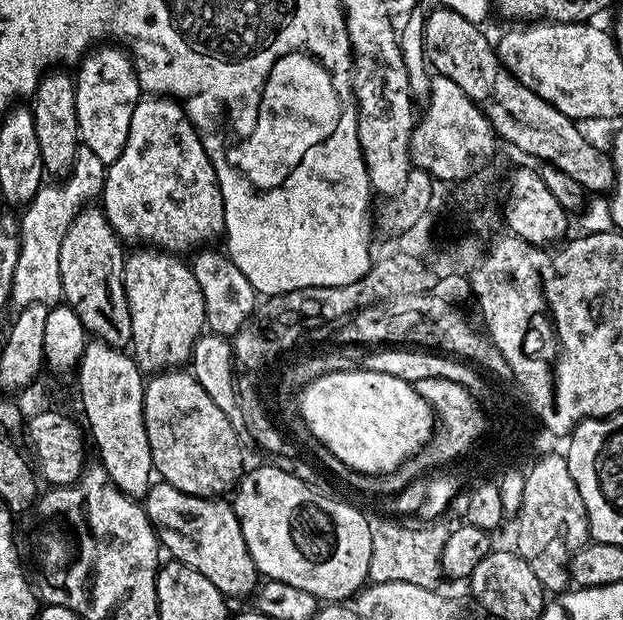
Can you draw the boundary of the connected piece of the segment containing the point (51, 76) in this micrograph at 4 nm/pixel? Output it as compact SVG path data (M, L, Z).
M62 69L51 70L38 82L38 88L34 90L32 102L29 104L29 109L34 115L36 139L40 141L42 170L50 177L65 177L70 174L80 146L75 82L73 74L65 75Z

